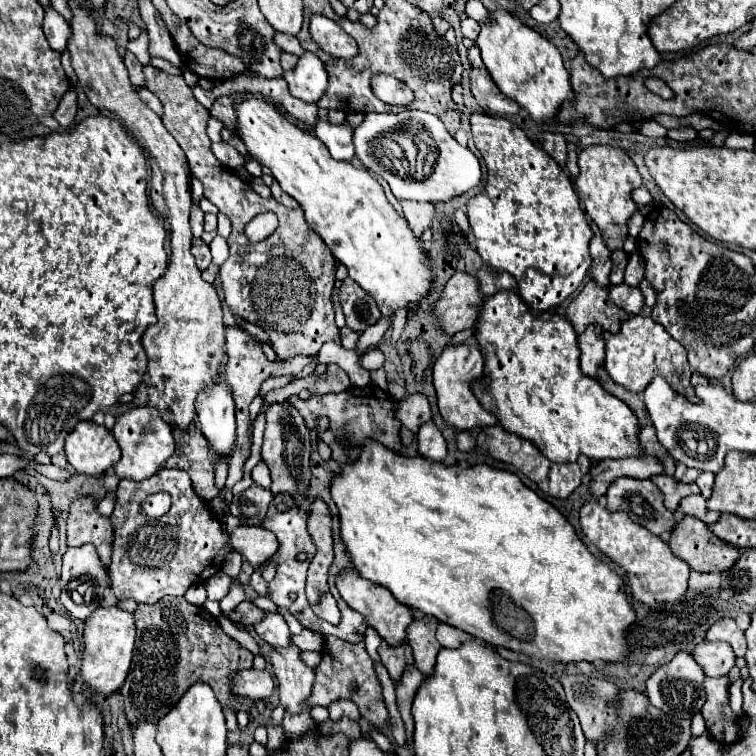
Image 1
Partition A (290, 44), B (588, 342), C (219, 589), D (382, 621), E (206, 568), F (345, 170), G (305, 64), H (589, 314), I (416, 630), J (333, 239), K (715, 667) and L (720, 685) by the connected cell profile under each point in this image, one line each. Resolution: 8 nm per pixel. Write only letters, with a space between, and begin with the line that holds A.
A
B
C
D
E
F J
G
H
I
K
L

